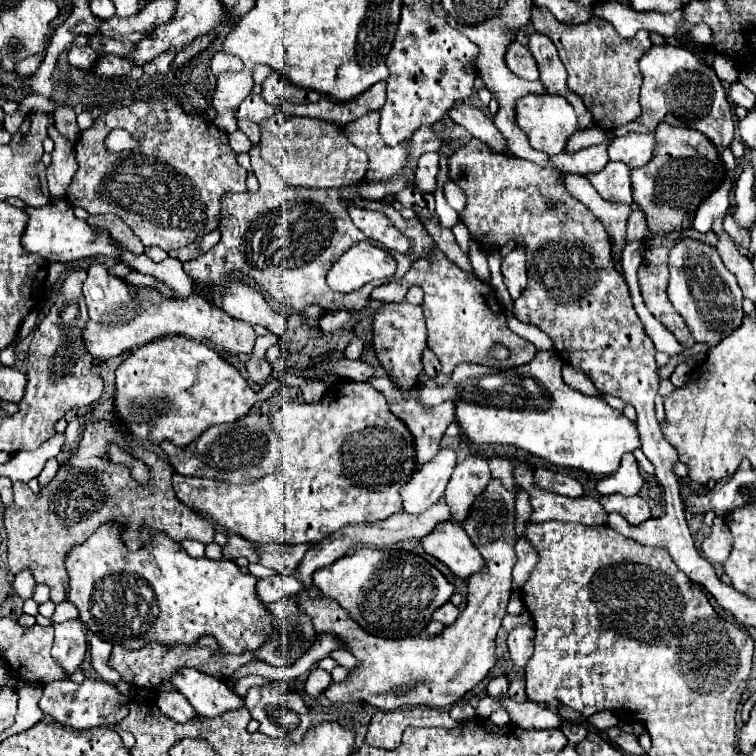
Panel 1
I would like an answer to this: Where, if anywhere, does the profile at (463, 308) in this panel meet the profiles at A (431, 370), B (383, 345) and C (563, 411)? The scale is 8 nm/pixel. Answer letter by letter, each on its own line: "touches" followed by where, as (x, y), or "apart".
A: touches (438, 361)
B: touches (426, 326)
C: touches (460, 364)

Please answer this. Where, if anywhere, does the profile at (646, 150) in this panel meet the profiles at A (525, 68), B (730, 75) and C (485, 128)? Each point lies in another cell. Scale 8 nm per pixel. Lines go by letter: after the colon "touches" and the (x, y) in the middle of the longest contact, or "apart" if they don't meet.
A: apart
B: apart
C: apart

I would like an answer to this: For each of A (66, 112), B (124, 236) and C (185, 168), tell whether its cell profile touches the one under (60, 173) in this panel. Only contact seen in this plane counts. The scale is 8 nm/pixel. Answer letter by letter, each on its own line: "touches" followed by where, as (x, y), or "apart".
A: touches (62, 135)
B: apart
C: touches (74, 172)

